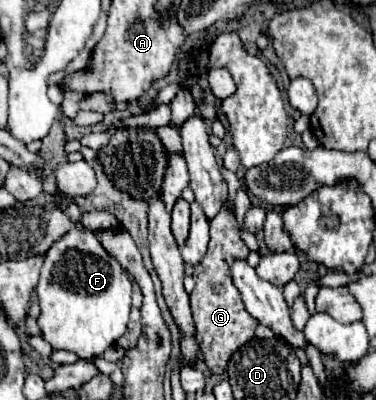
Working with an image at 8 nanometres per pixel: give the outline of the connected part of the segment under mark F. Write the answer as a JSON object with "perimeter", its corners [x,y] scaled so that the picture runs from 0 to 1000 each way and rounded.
{"perimeter":[[[189,503],[168,518],[178,543],[194,558],[194,573],[184,573],[152,608],[136,613],[136,623],[120,633],[125,653],[109,673],[109,698],[98,713],[109,788],[98,798],[109,818],[109,838],[120,853],[141,863],[141,873],[173,873],[194,878],[210,893],[263,893],[285,868],[295,868],[316,843],[338,828],[338,803],[348,783],[348,703],[338,683],[322,673],[311,648],[285,638],[285,628],[269,618],[258,588],[221,568],[215,558],[215,523]]]}

